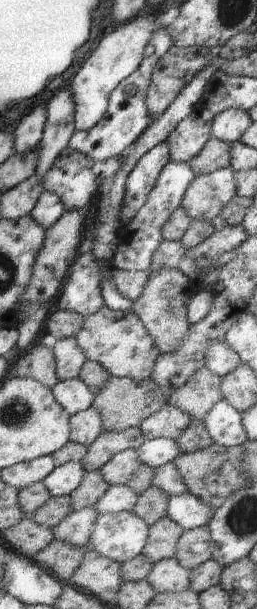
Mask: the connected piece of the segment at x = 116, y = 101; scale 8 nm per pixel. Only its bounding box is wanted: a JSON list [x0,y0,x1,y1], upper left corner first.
[68,27,172,163]

